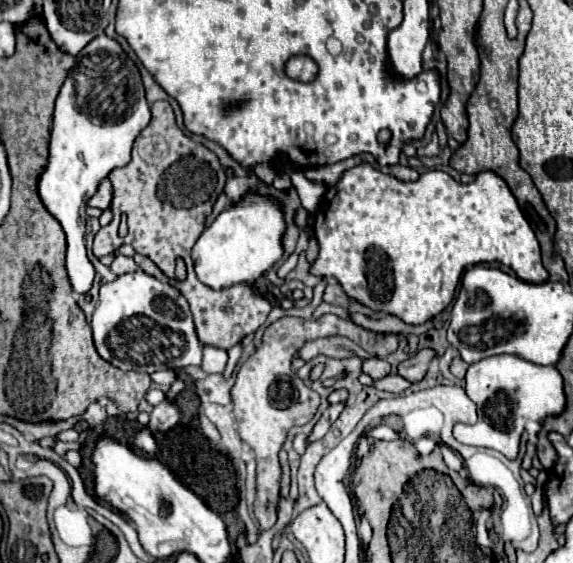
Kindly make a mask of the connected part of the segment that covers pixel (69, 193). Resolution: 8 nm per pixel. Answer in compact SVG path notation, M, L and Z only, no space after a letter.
M106 34L96 36L78 56L76 64L70 70L58 98L54 110L54 124L52 124L52 140L50 140L50 156L48 164L40 172L38 178L38 194L46 206L46 210L62 224L68 240L68 254L66 254L66 268L72 282L74 292L84 294L92 288L94 280L94 266L86 256L84 234L86 234L86 204L96 194L98 184L108 178L114 168L126 166L130 162L130 152L136 136L148 126L150 122L150 106L144 98L144 86L140 80L140 72L136 64L124 54L120 44Z

